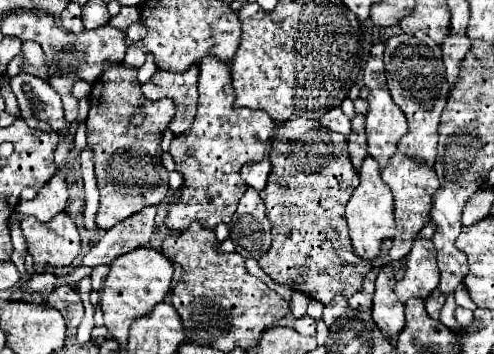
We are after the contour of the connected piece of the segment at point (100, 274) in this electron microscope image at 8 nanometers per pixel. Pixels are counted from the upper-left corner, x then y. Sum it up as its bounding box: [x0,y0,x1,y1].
[92,265,110,291]

